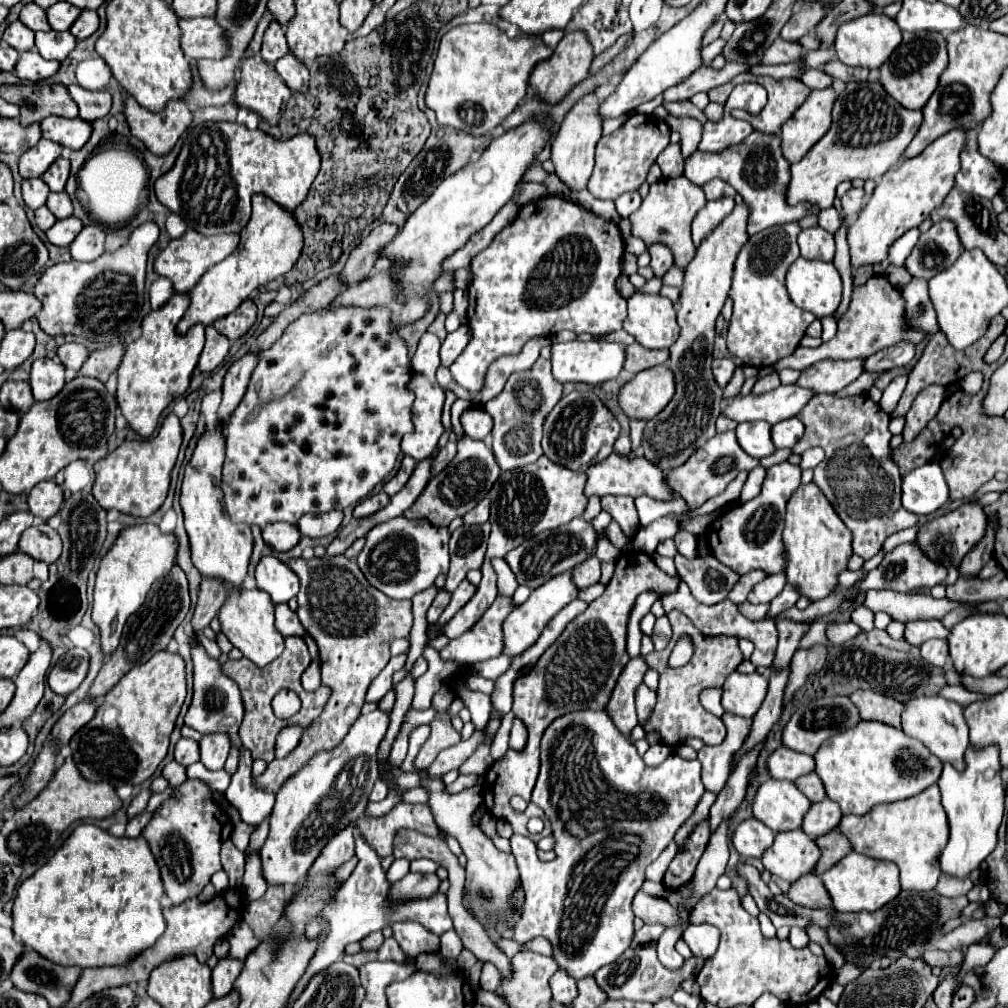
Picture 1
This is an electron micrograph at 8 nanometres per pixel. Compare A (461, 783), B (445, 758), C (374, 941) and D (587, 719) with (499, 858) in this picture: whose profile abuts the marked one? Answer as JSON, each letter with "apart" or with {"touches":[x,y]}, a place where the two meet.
{"A":{"touches":[460,790]},"B":{"touches":[432,779]},"C":"apart","D":{"touches":[517,868]}}

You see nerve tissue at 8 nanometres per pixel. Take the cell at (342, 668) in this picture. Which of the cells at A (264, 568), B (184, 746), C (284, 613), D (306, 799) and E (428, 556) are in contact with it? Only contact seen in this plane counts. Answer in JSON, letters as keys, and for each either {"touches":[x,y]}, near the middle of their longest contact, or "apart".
{"A":{"touches":[297,578]},"B":"apart","C":{"touches":[301,623]},"D":{"touches":[318,752]},"E":{"touches":[377,588]}}

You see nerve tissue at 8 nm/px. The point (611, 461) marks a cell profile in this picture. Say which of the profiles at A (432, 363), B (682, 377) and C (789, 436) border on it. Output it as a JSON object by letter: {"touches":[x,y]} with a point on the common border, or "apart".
{"A":"apart","B":{"touches":[651,461]},"C":"apart"}

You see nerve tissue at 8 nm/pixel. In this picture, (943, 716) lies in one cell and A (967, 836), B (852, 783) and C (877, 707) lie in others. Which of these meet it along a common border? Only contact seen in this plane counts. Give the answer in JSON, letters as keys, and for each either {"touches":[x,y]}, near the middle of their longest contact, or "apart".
{"A":{"touches":[963,760]},"B":{"touches":[923,744]},"C":{"touches":[901,714]}}

